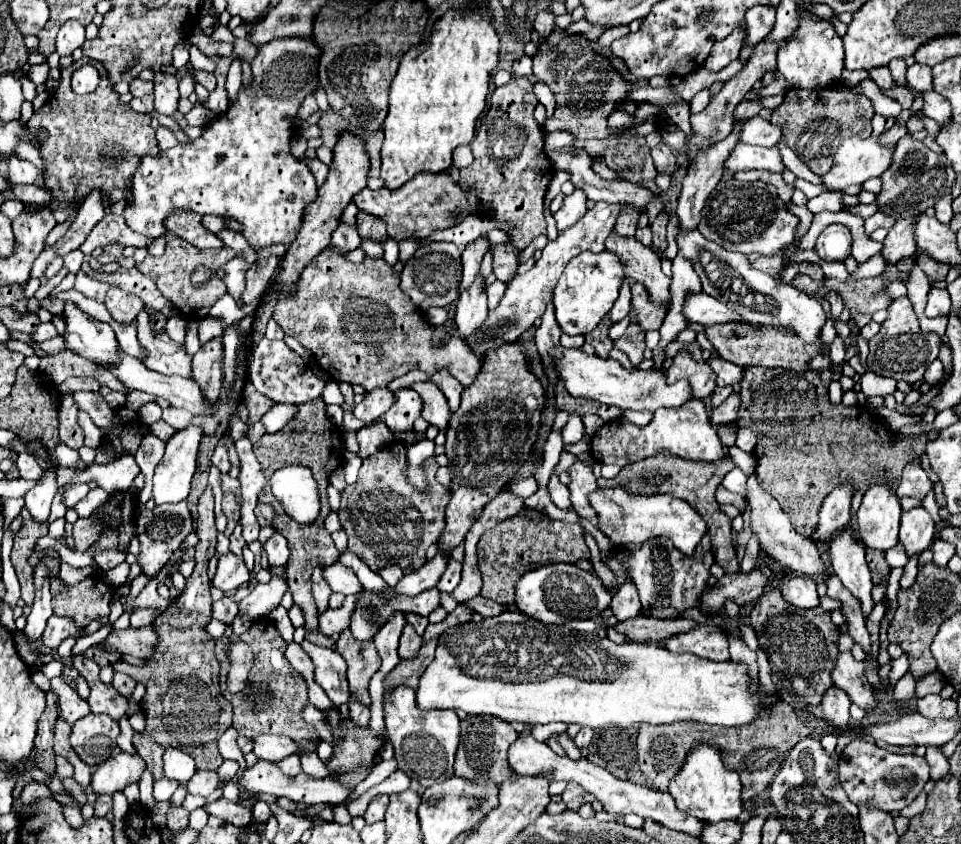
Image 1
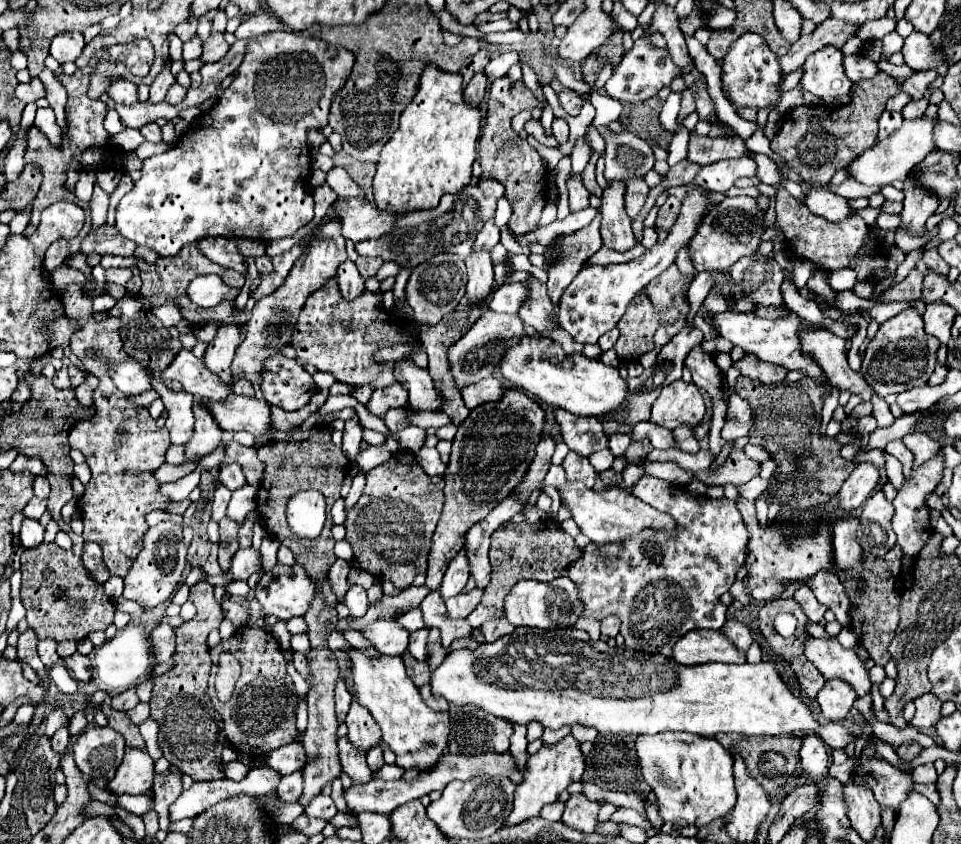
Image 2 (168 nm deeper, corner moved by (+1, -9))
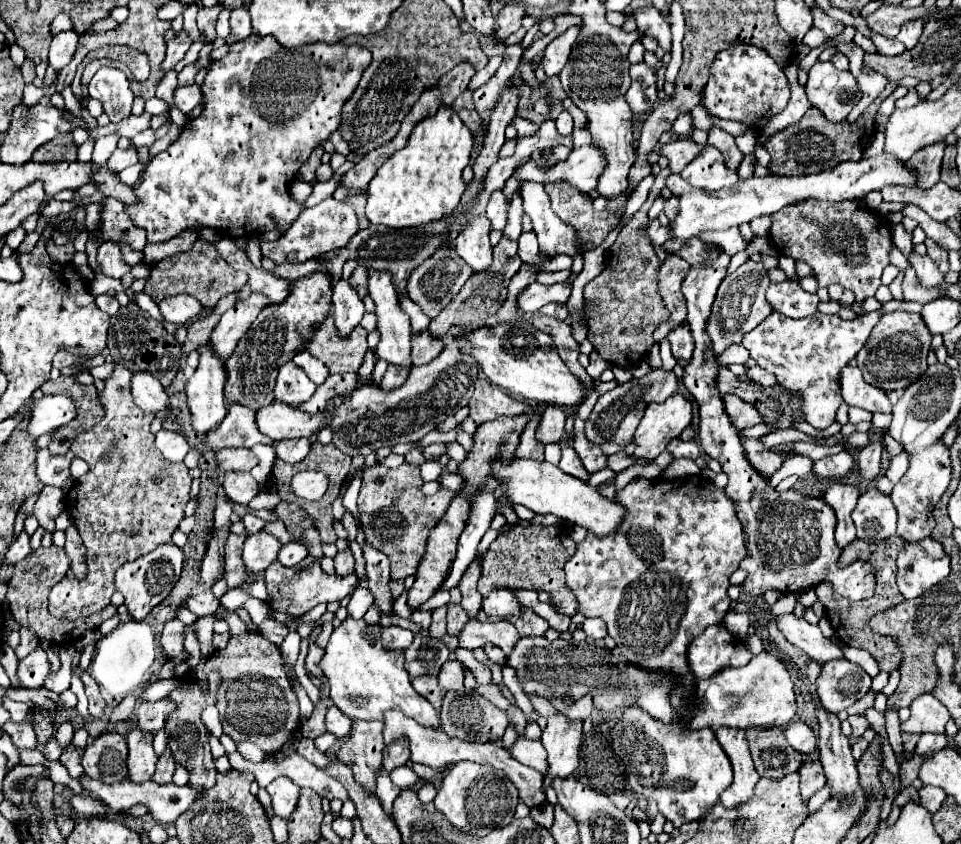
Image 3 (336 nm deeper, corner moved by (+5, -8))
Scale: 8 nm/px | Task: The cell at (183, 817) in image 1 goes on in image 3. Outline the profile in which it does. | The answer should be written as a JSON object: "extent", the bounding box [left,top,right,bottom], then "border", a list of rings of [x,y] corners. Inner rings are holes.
{"extent":[153,749,175,785],"border":[[[165,749],[165,753],[159,757],[157,761],[157,771],[153,775],[153,781],[165,785],[165,783],[171,783],[171,777],[173,777],[173,769],[175,769],[175,759],[171,757],[171,749]]]}

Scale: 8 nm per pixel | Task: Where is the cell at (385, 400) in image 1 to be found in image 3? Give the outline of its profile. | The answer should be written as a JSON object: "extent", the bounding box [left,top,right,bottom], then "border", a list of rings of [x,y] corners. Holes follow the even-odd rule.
{"extent":[381,365,409,391],"border":[[[389,365],[387,371],[385,371],[385,375],[383,375],[381,389],[385,389],[385,391],[395,389],[395,387],[403,385],[407,377],[409,377],[409,369],[399,369],[399,365]]]}

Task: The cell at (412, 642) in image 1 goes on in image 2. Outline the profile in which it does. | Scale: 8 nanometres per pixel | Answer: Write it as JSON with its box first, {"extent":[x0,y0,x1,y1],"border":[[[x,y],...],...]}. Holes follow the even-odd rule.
{"extent":[403,652,431,686],"border":[[[403,652],[403,662],[405,662],[405,668],[407,668],[407,674],[409,678],[415,682],[415,686],[423,686],[429,682],[431,678],[431,672],[429,672],[429,666],[425,662],[415,662],[411,658],[411,654]]]}

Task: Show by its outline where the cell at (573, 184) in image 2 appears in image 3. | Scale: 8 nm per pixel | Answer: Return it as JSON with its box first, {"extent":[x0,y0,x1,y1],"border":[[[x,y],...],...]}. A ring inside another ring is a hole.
{"extent":[502,143,603,204],"border":[[[595,143],[575,147],[569,157],[551,169],[539,169],[535,161],[529,161],[511,176],[502,191],[507,202],[511,204],[514,193],[518,190],[519,181],[537,181],[537,183],[571,183],[583,193],[591,193],[595,189],[595,181],[599,181],[599,173],[603,173],[603,149],[597,149]]]}

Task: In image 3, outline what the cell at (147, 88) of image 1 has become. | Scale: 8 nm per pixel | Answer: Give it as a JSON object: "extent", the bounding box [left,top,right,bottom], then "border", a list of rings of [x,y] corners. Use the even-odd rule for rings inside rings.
{"extent":[87,67,133,123],"border":[[[101,67],[93,75],[87,91],[91,99],[101,101],[103,113],[109,117],[111,123],[119,123],[121,119],[131,115],[133,91],[129,89],[129,83],[119,69]]]}

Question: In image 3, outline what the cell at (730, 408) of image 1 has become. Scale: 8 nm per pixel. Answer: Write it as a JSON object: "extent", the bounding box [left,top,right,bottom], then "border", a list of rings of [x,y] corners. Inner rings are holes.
{"extent":[723,393,763,431],"border":[[[727,393],[727,395],[723,395],[723,403],[725,403],[727,415],[731,417],[731,423],[737,427],[737,431],[763,423],[763,415],[751,403],[743,401],[741,397]]]}

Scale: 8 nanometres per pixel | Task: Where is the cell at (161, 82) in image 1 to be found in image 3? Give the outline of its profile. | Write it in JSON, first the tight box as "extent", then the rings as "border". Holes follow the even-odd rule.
{"extent":[173,85,203,113],"border":[[[187,85],[187,87],[177,87],[175,91],[175,101],[173,105],[179,107],[183,113],[193,111],[197,105],[203,103],[203,91],[199,85]]]}

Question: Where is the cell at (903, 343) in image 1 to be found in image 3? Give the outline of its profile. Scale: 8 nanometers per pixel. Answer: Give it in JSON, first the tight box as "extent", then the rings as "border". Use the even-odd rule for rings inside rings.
{"extent":[857,311,931,391],"border":[[[891,311],[879,317],[879,323],[873,327],[867,343],[857,353],[857,365],[863,371],[867,383],[891,391],[905,389],[915,383],[927,371],[927,351],[931,345],[931,333],[923,325],[921,315],[909,311]]]}

